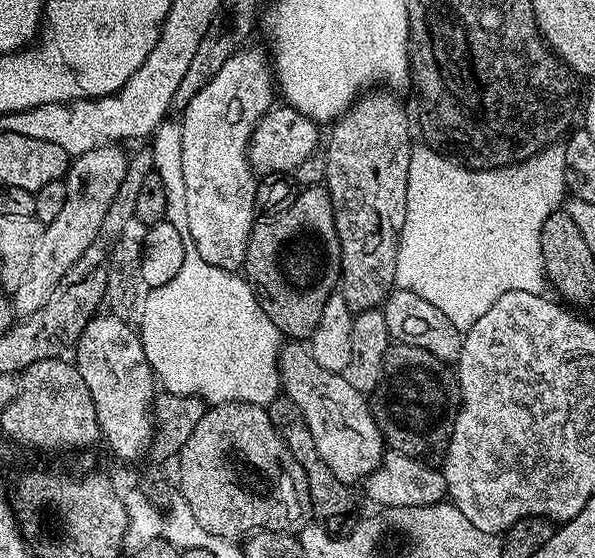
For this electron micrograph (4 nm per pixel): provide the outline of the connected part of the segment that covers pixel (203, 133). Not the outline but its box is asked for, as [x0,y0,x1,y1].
[178,47,277,272]

